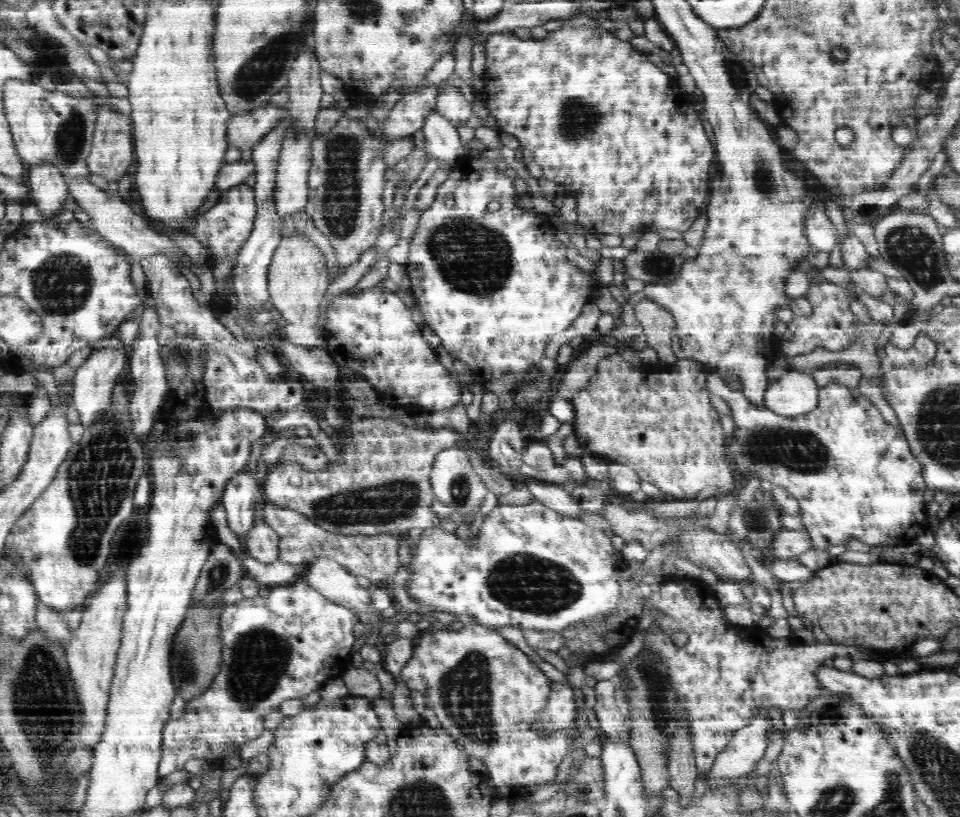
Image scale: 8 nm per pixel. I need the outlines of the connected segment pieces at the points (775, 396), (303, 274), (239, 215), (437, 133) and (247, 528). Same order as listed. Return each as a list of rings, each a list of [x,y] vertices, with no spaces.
[[[788,370],[768,384],[764,402],[768,410],[791,418],[815,410],[819,404],[819,391],[812,375]]]
[[[304,232],[281,237],[269,266],[268,291],[273,306],[288,323],[281,331],[290,343],[304,347],[325,347],[326,331],[318,327],[318,318],[322,314],[318,308],[330,281],[324,252],[320,251]]]
[[[245,184],[230,188],[222,194],[222,198],[200,216],[192,228],[195,238],[209,249],[213,265],[215,260],[219,258],[232,257],[234,262],[237,258],[237,252],[244,244],[244,241],[252,232],[257,213],[257,204],[255,203],[255,195],[253,188]]]
[[[434,112],[426,118],[422,132],[425,138],[425,151],[428,157],[435,158],[441,166],[449,166],[460,157],[463,146],[460,143],[457,127],[444,116]]]
[[[246,464],[246,468],[227,483],[222,498],[228,529],[236,538],[241,536],[245,540],[255,526],[256,496],[258,493],[262,495],[262,485],[256,483],[254,475]]]

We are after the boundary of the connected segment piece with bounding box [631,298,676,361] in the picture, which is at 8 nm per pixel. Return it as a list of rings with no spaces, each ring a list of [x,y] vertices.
[[[641,299],[634,303],[636,317],[643,326],[643,334],[646,336],[648,346],[654,348],[660,359],[674,361],[674,351],[671,349],[671,336],[676,327],[672,313],[664,309],[660,303],[650,299]]]

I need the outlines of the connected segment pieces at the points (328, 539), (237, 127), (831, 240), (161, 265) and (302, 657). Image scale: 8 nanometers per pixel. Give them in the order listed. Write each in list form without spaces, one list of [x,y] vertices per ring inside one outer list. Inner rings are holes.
[[[269,503],[263,506],[264,519],[270,529],[280,538],[280,562],[287,564],[310,564],[320,559],[329,559],[354,576],[364,576],[374,585],[377,581],[394,577],[399,567],[398,539],[384,533],[376,536],[345,536],[344,533],[329,533],[300,511],[280,508]]]
[[[270,104],[248,115],[231,118],[227,126],[228,148],[230,146],[245,150],[252,148],[266,136],[272,128],[289,120],[287,108],[276,108]]]
[[[821,203],[808,208],[804,231],[806,231],[808,243],[812,243],[815,249],[830,253],[837,244],[837,232],[832,228],[830,219],[824,211],[825,207]]]
[[[154,254],[139,260],[146,276],[148,295],[155,300],[160,325],[172,327],[177,334],[197,338],[205,344],[201,350],[203,360],[203,388],[205,402],[212,414],[224,410],[246,407],[260,413],[267,420],[274,413],[287,413],[306,400],[304,380],[287,377],[283,382],[273,382],[255,359],[257,348],[250,342],[239,342],[230,331],[217,320],[212,306],[202,305],[194,298],[192,286],[178,267],[165,254]]]
[[[306,580],[292,586],[273,586],[266,598],[257,595],[238,604],[226,605],[220,617],[222,664],[220,674],[211,687],[186,702],[181,718],[168,719],[163,728],[162,759],[158,768],[161,777],[182,770],[188,760],[201,759],[220,767],[226,754],[238,754],[242,745],[262,734],[264,716],[278,710],[284,700],[302,699],[310,692],[320,690],[327,682],[342,679],[356,665],[352,655],[354,633],[352,628],[359,618],[351,610],[340,607],[313,590]]]

